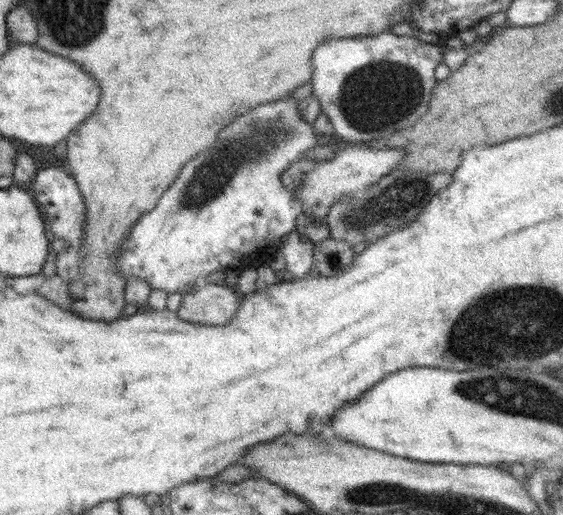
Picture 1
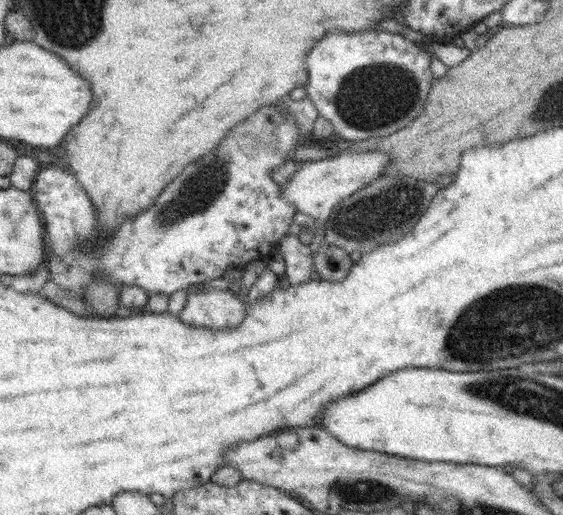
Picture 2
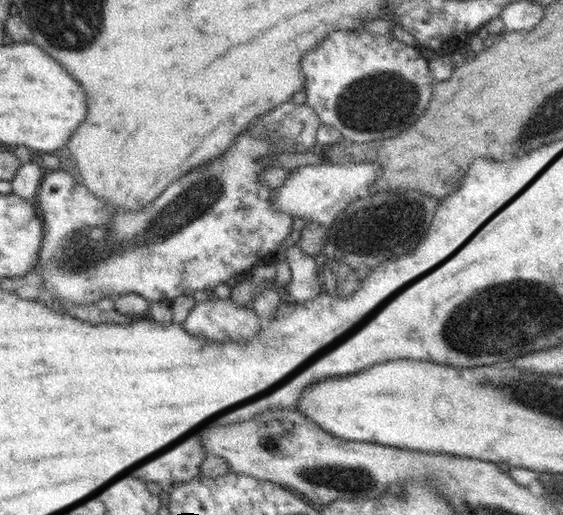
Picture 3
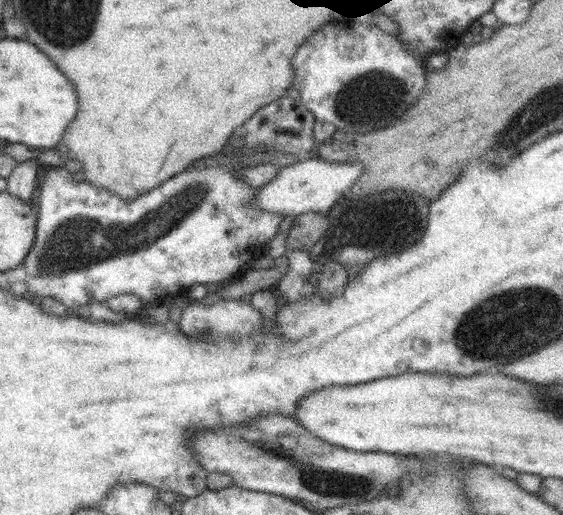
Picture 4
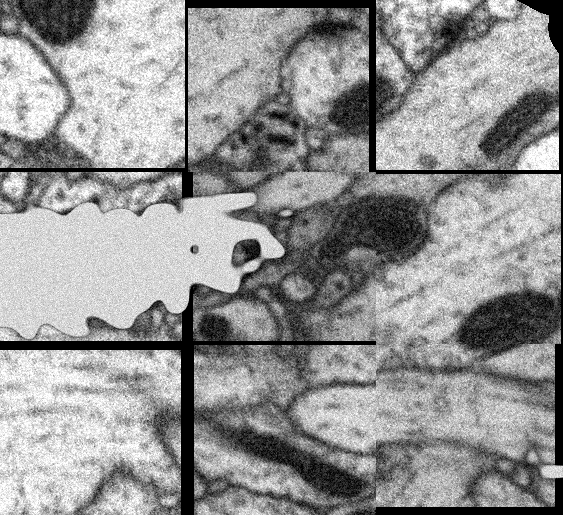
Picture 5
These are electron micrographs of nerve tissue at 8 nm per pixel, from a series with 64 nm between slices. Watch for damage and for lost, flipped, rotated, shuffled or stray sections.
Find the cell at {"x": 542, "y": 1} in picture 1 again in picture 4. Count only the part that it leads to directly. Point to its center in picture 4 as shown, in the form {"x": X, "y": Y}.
{"x": 513, "y": 9}

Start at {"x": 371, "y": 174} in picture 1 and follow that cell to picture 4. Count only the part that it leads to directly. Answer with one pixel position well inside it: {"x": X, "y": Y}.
{"x": 316, "y": 185}

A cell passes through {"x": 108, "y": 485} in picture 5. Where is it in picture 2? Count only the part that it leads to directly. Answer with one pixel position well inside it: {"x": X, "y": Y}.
{"x": 135, "y": 513}

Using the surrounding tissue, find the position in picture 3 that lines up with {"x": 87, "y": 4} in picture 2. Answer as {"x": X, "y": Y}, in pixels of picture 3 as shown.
{"x": 89, "y": 7}

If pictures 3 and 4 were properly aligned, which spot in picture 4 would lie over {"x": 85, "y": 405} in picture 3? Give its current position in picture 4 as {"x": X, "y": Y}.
{"x": 80, "y": 398}

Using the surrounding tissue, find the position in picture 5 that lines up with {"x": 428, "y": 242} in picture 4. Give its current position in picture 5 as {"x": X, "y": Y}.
{"x": 425, "y": 244}

